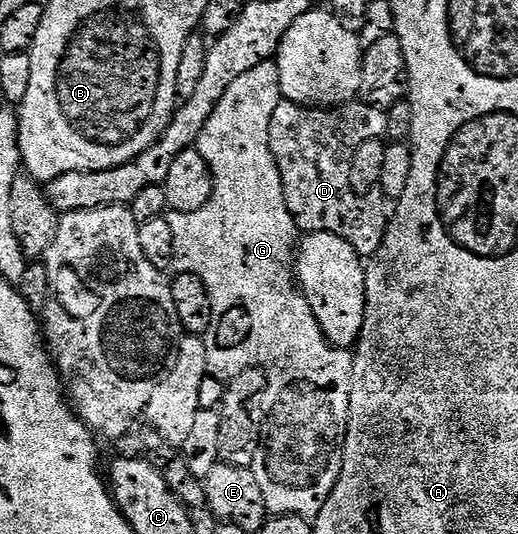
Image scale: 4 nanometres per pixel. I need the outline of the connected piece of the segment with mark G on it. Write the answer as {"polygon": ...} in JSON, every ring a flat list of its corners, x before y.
{"polygon":[[274,60,261,62,261,66,253,66,249,74,241,74,229,90,225,90,225,98,217,102,209,122,205,122,205,130,201,130,197,145,197,155,207,164,207,171,211,176,211,197,192,212,166,213,165,219,169,222,173,240,173,268,176,273,190,274,198,278,209,298,211,299,211,321,205,335,202,337,205,346,205,358,208,365,213,366,213,375,224,382,232,376,241,374,247,368,260,368,267,376,267,396,269,397,269,418,264,419,262,426,263,439,257,454,253,458,250,470,257,478,257,486,261,486,261,498,265,502,271,516,306,516,314,518,325,506,329,494,333,494,333,486,337,486,337,478,341,474,343,465,343,437,347,434,349,414,349,394,351,393,351,361,350,351,342,348,332,348,325,338,309,302,303,299,302,292,297,287,296,277,293,275,292,261,297,256,297,229,289,210,285,206,285,194,281,186,281,174,275,165,273,154,269,150,269,122,273,110,281,103,279,94,279,71]]}

